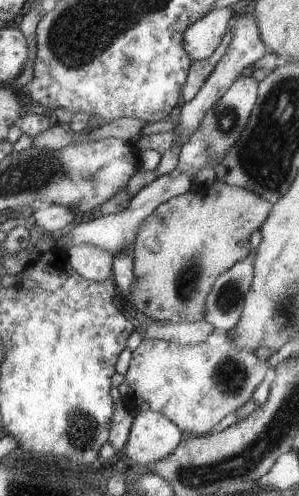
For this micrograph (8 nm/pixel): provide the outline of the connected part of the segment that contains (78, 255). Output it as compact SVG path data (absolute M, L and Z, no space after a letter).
M83 245L72 247L67 252L70 265L88 281L102 283L113 277L113 253L105 249Z

